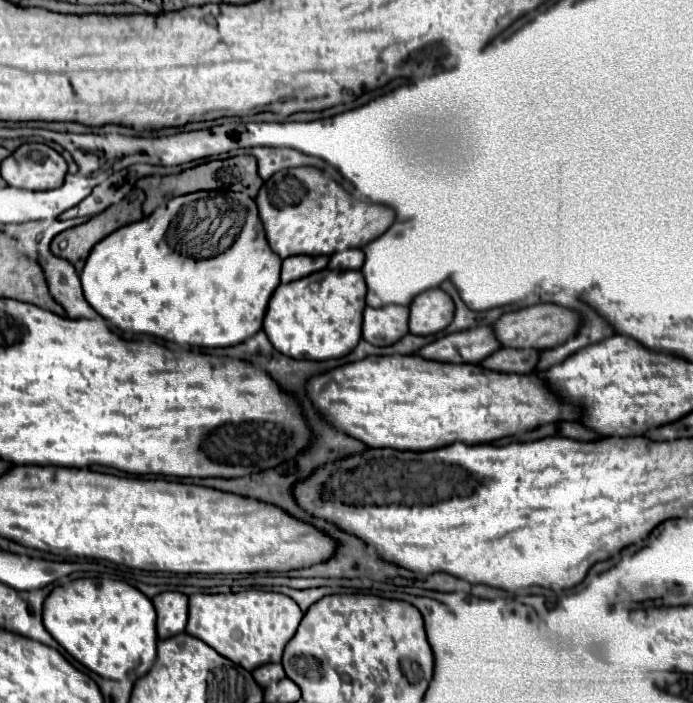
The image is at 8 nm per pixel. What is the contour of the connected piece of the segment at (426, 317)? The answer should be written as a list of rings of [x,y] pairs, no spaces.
[[[426,290],[418,294],[410,304],[410,332],[418,336],[428,336],[444,330],[454,318],[452,298],[440,290]]]

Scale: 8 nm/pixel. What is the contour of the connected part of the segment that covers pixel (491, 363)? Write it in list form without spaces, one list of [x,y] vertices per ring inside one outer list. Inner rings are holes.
[[[502,348],[498,352],[494,352],[492,356],[488,356],[482,366],[490,368],[490,370],[498,370],[498,372],[516,372],[516,374],[528,374],[536,368],[540,358],[540,350],[528,348],[528,350],[520,350],[520,348]]]

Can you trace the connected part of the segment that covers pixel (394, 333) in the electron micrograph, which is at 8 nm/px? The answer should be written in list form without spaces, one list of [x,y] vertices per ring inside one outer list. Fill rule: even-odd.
[[[384,306],[366,308],[362,338],[374,346],[392,346],[408,334],[408,308],[406,306]]]

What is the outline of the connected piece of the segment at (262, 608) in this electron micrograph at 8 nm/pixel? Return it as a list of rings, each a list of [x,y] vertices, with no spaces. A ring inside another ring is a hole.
[[[246,590],[238,594],[192,594],[186,632],[200,638],[212,646],[218,654],[226,656],[234,664],[240,664],[244,670],[254,670],[266,662],[280,662],[284,646],[294,636],[302,610],[298,604],[276,592],[264,590]]]

